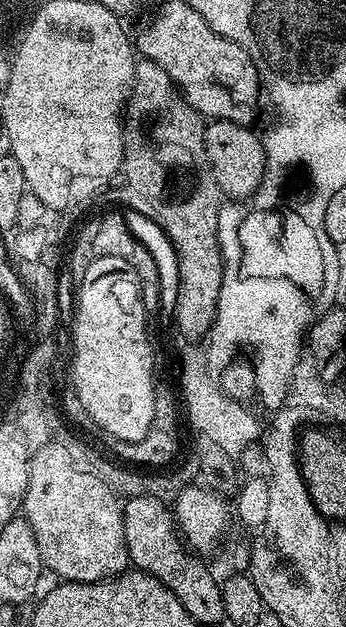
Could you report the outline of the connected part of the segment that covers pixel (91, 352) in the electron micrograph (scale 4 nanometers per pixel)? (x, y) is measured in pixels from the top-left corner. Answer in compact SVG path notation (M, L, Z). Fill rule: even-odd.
M96 256L84 275L84 280L77 284L79 290L79 300L74 307L80 312L80 346L79 361L73 365L75 376L73 396L77 403L87 412L87 416L92 425L99 427L103 434L112 436L125 442L141 442L149 434L149 426L153 422L151 418L151 360L147 360L147 344L143 344L143 318L149 314L143 296L143 287L139 284L137 274L129 262L124 262L121 258L109 258L108 256Z

